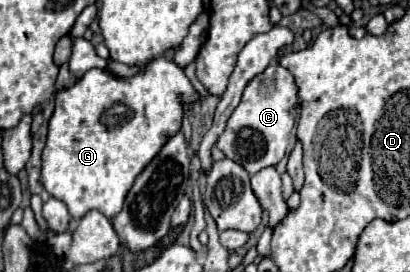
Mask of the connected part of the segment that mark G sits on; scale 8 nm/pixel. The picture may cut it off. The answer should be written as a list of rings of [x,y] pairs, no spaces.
[[[167,56],[155,58],[147,64],[145,74],[135,74],[131,78],[119,78],[109,70],[99,68],[89,70],[71,88],[57,94],[55,112],[49,120],[47,144],[43,148],[41,182],[45,190],[53,198],[65,202],[69,214],[77,220],[89,210],[99,210],[107,218],[113,218],[121,212],[123,200],[139,172],[143,172],[175,132],[181,132],[185,104],[195,104],[199,98],[201,96],[187,80],[185,70]]]

